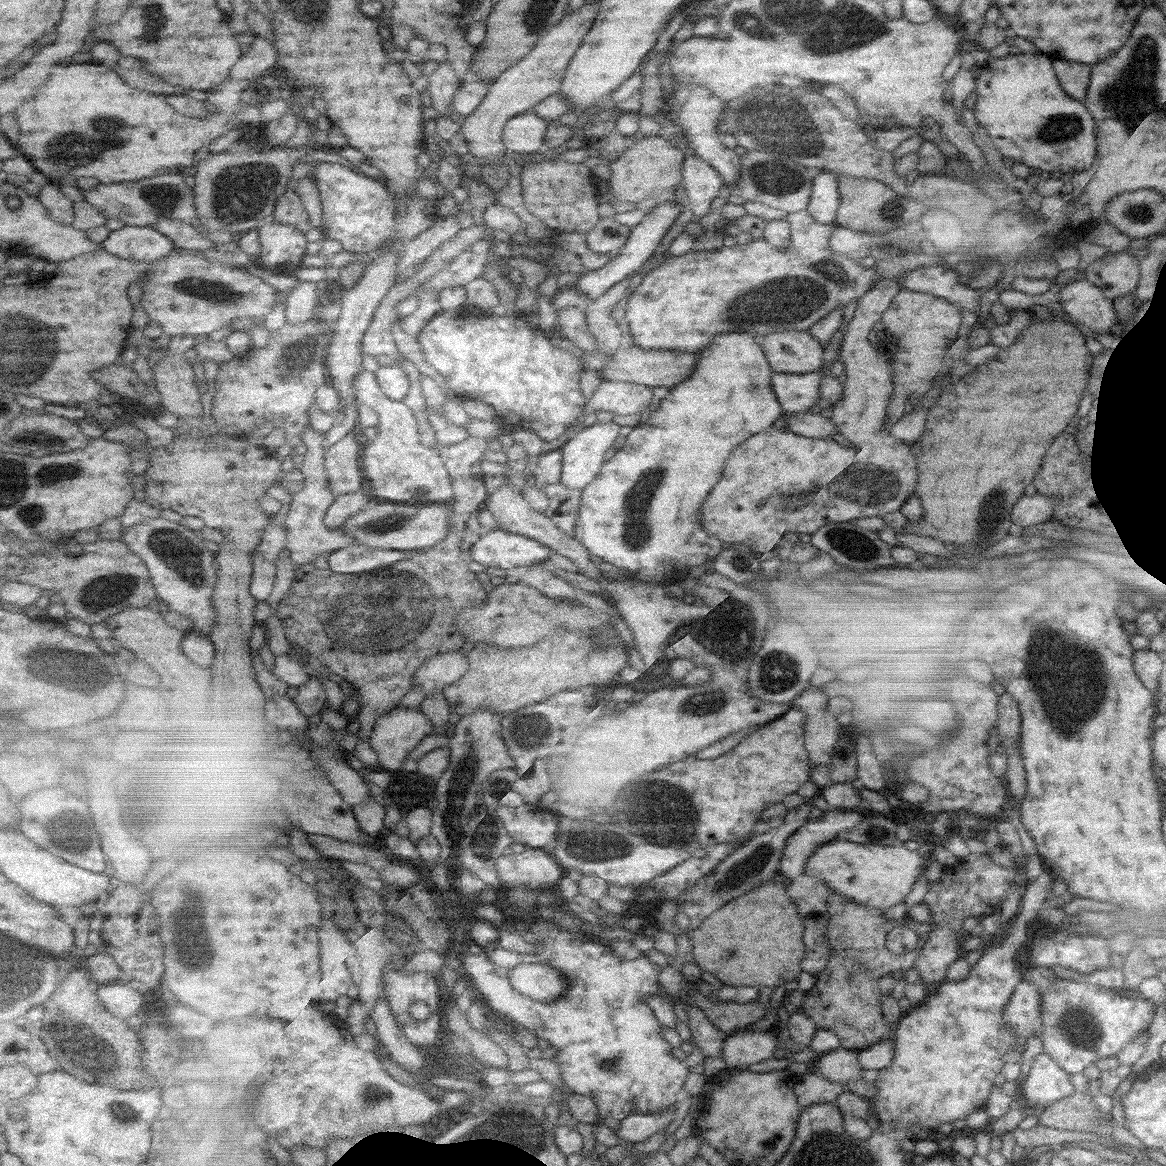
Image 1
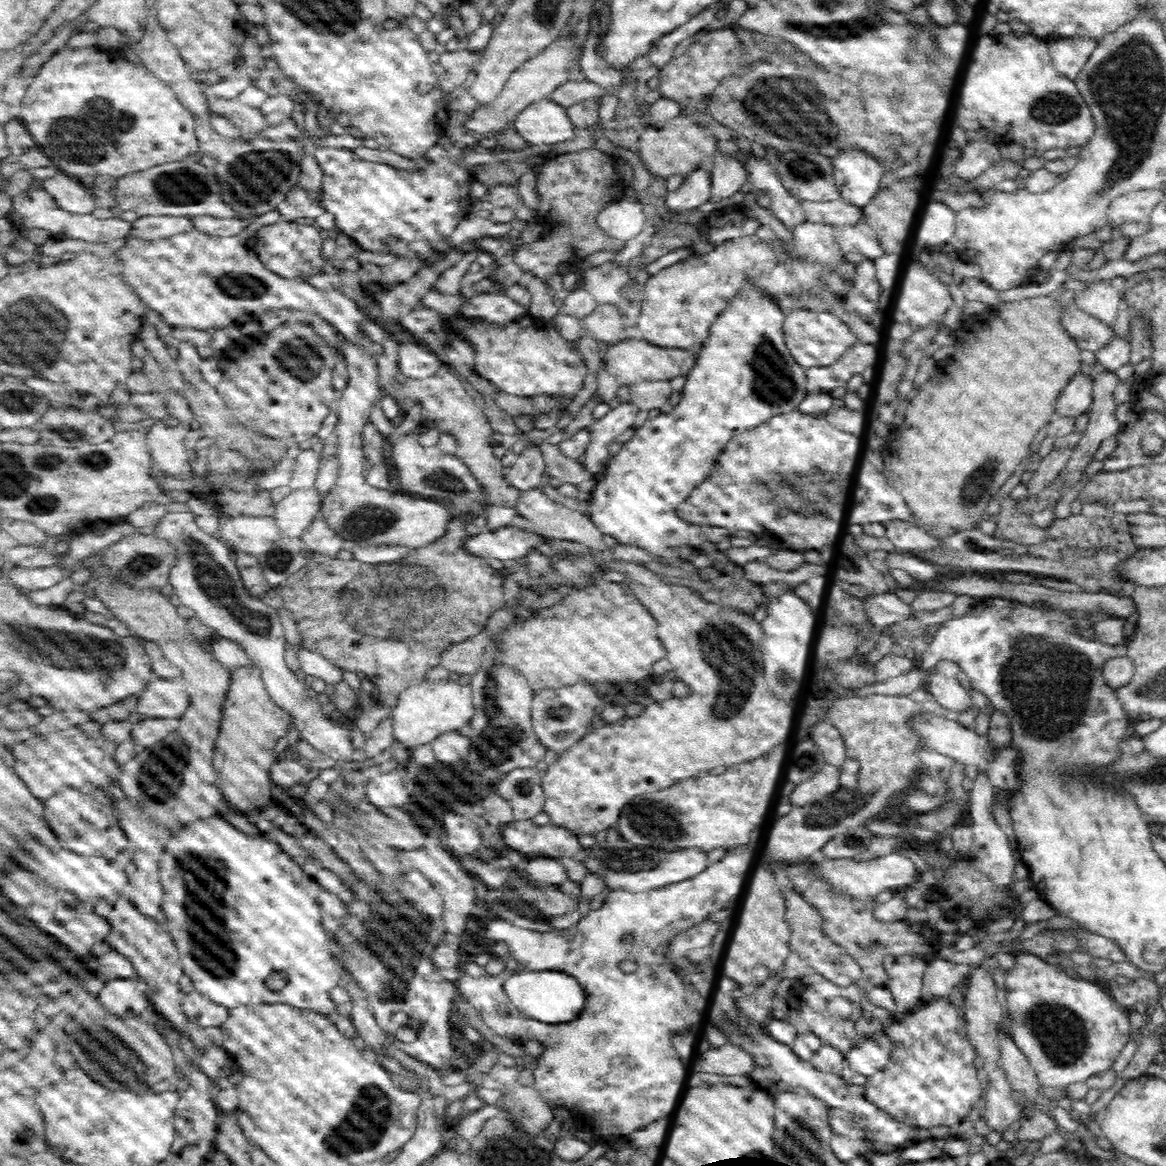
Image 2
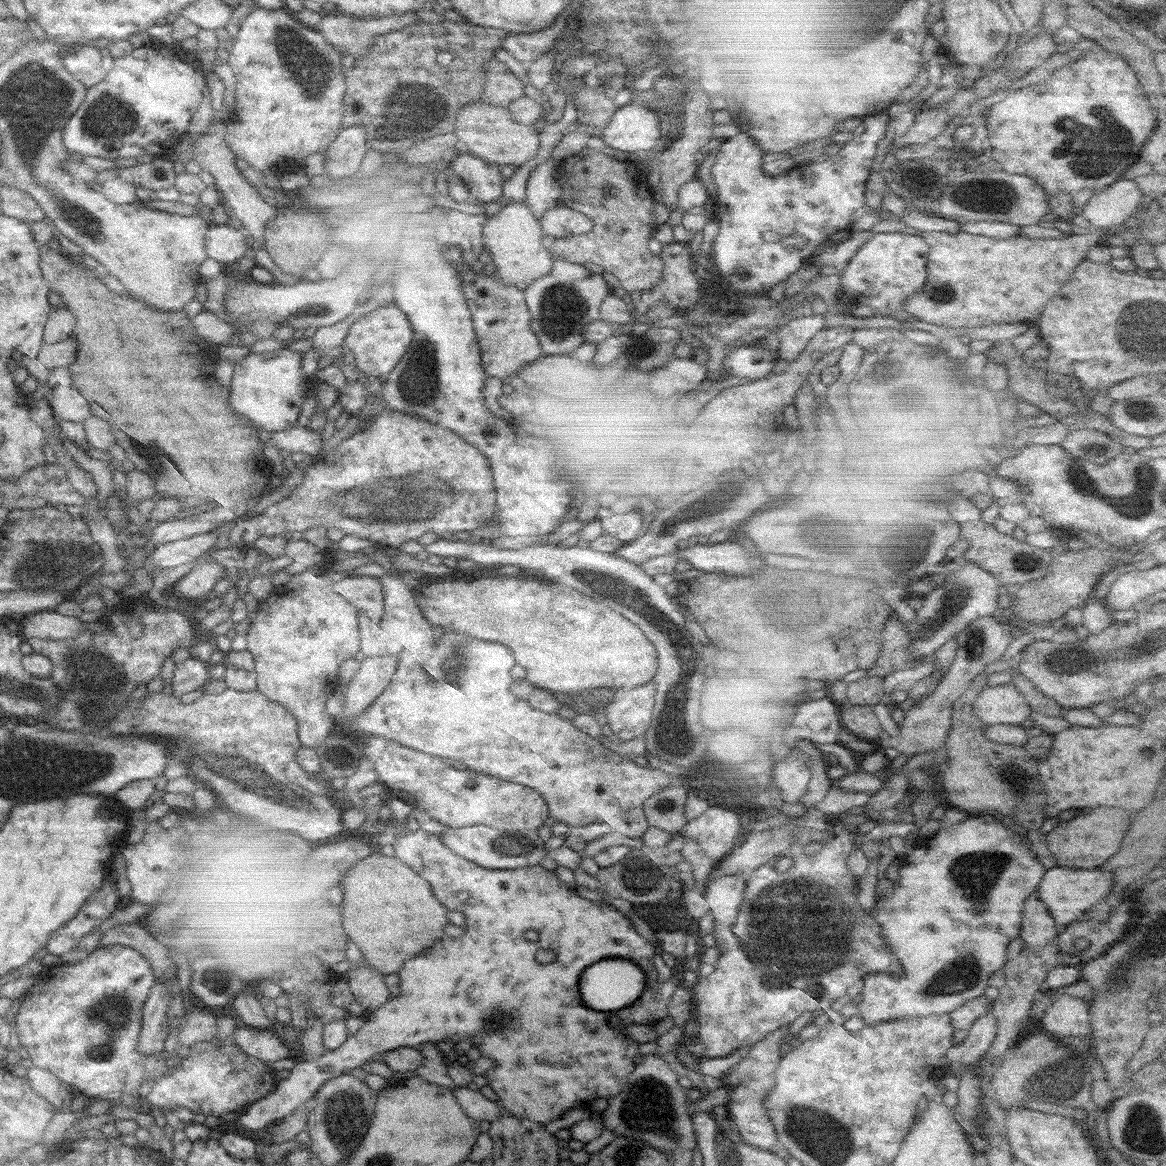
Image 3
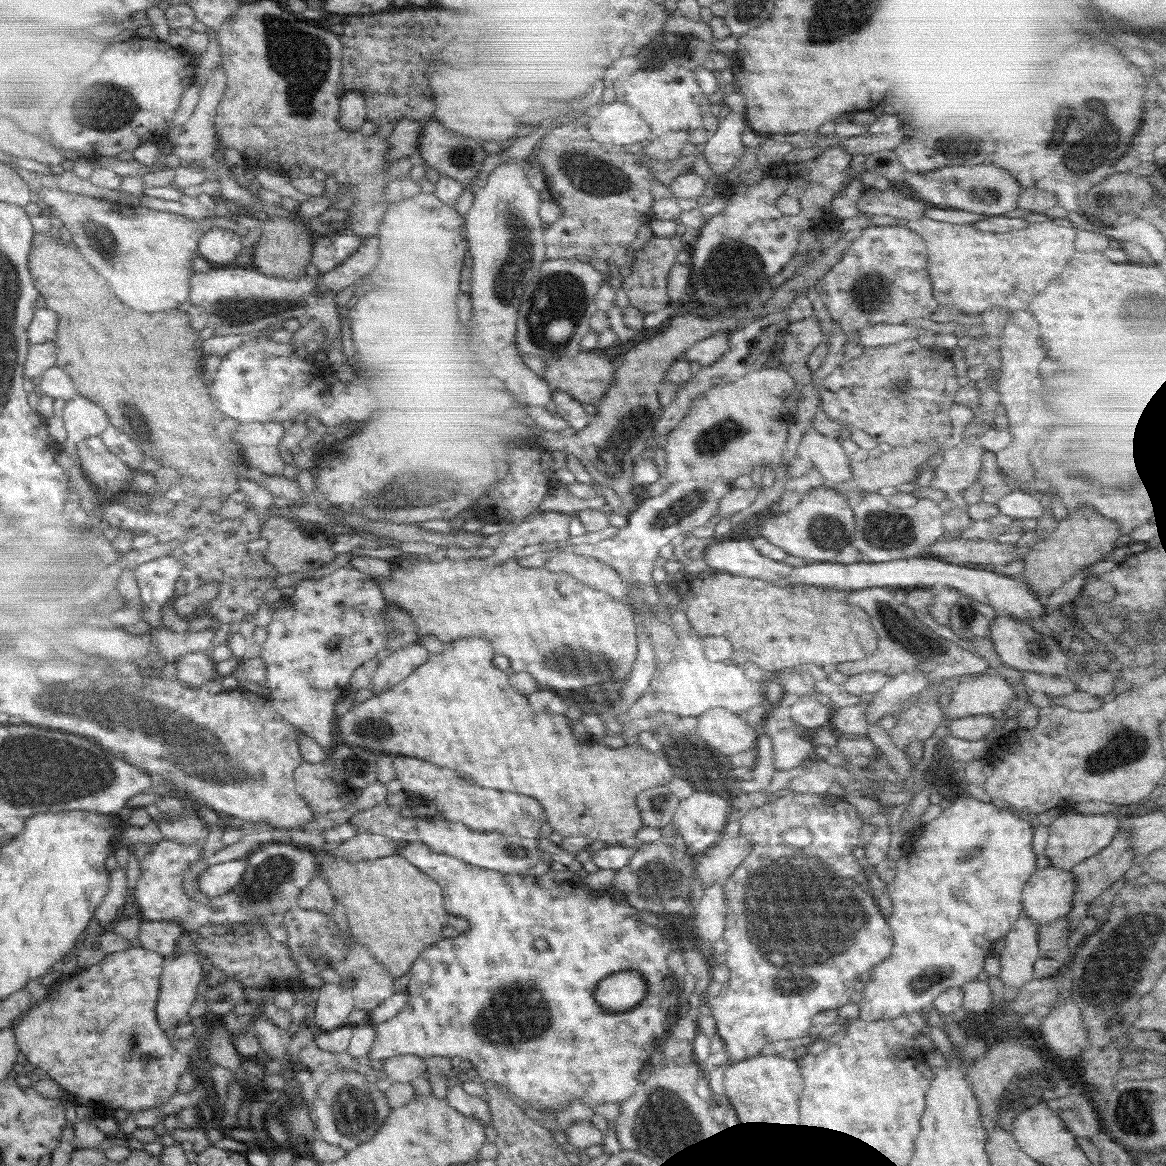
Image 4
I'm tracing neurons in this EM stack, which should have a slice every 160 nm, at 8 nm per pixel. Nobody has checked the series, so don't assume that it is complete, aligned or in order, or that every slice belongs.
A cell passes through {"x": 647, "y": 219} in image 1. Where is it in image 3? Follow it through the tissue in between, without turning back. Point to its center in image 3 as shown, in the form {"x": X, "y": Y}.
{"x": 482, "y": 182}

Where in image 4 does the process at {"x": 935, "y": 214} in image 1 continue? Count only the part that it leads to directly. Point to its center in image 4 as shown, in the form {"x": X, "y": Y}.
{"x": 221, "y": 247}

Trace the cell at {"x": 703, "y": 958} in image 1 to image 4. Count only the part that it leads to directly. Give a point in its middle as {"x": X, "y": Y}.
{"x": 393, "y": 911}

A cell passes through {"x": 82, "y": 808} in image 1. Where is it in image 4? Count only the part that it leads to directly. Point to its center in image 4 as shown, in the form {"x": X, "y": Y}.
{"x": 1074, "y": 837}

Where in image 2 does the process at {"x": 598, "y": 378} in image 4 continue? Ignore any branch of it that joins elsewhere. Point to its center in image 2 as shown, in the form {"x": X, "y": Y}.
{"x": 632, "y": 362}

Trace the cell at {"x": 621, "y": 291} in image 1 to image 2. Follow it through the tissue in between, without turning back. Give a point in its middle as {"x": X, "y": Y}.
{"x": 606, "y": 324}

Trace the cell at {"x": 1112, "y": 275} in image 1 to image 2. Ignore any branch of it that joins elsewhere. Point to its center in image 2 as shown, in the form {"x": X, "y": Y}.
{"x": 1099, "y": 300}

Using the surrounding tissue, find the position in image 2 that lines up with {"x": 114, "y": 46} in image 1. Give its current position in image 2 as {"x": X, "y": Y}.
{"x": 127, "y": 35}

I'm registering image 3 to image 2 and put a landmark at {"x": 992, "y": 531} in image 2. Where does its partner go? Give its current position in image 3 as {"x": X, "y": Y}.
{"x": 146, "y": 528}

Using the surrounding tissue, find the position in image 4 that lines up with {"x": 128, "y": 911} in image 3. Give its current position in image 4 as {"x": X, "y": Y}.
{"x": 138, "y": 919}

